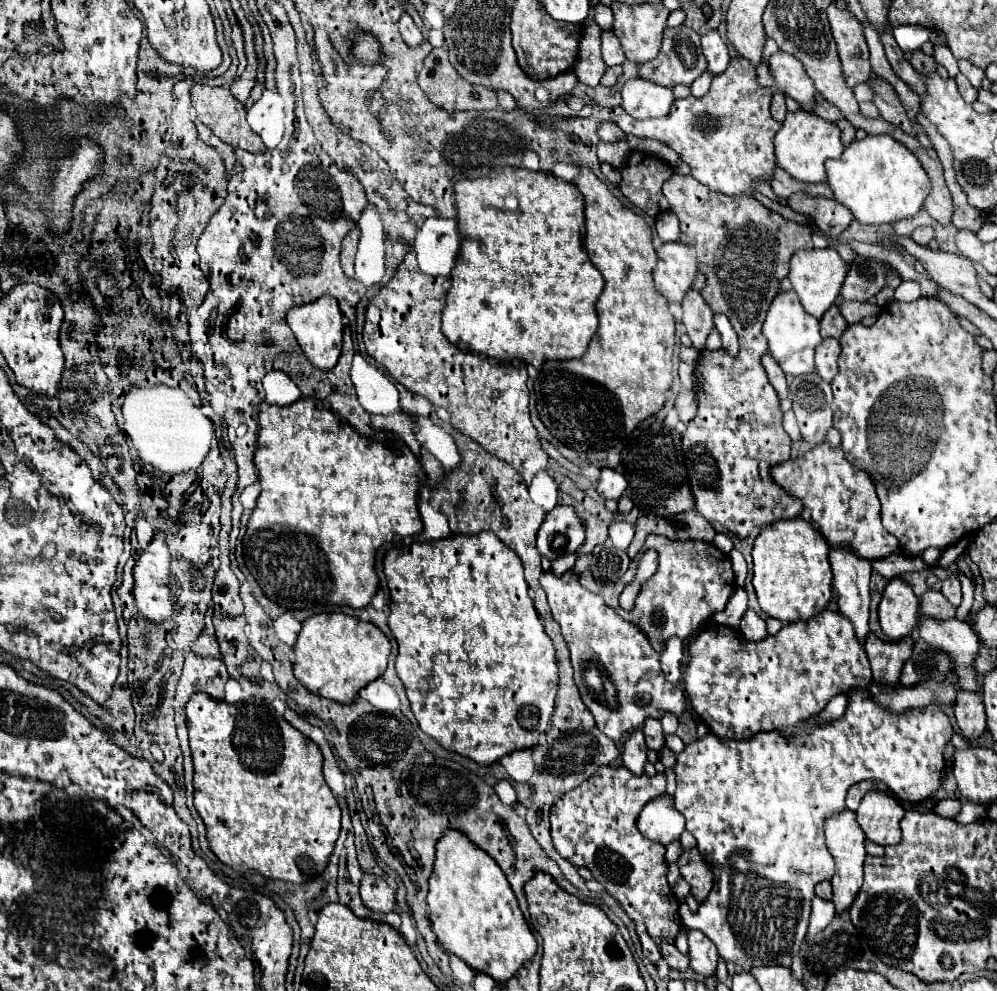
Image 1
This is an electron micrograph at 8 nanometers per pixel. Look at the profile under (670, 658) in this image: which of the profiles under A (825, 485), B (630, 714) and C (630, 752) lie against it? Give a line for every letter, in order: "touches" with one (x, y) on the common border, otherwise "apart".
A: apart
B: touches (662, 672)
C: apart

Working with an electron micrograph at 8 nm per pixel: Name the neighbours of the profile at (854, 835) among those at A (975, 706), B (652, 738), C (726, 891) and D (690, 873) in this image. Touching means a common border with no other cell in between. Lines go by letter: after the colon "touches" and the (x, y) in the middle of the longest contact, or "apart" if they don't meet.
A: apart
B: apart
C: touches (825, 842)
D: apart

